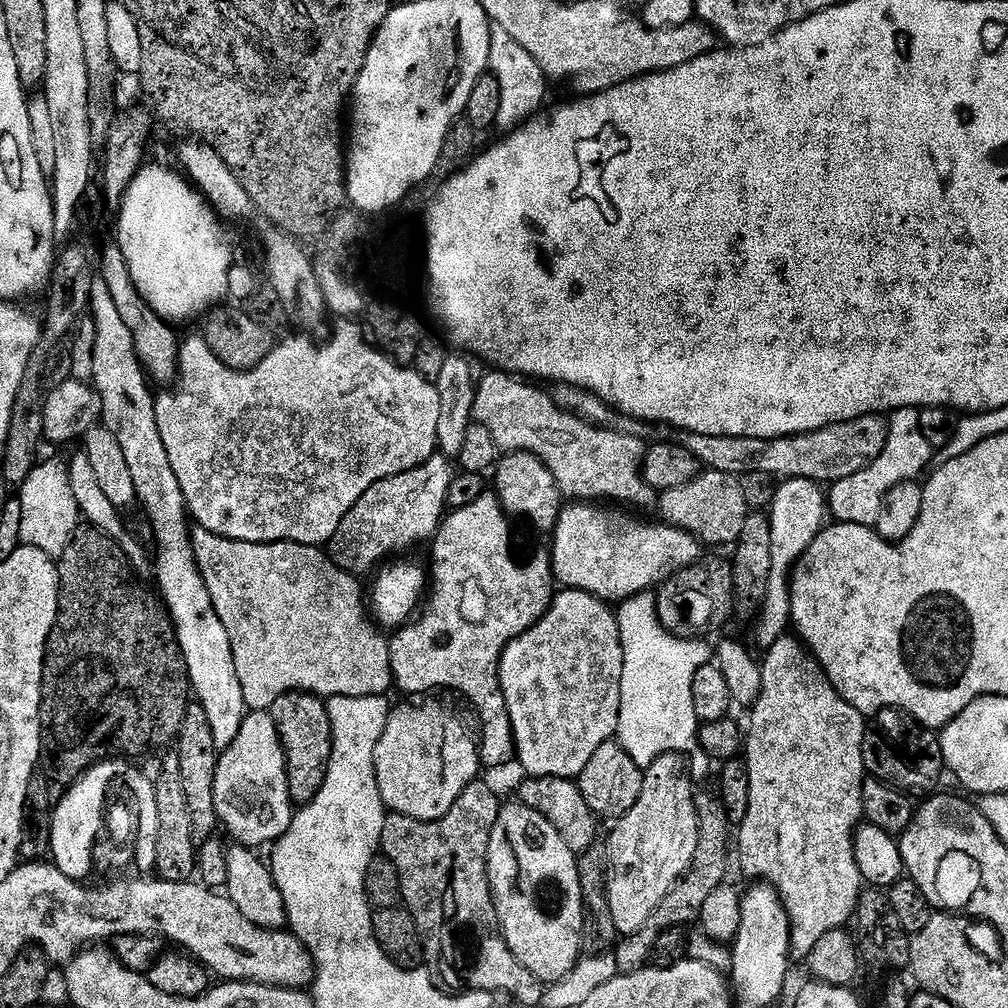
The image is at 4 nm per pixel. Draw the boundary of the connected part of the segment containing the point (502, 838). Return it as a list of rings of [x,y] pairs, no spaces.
[[[513,802],[513,804],[505,803],[498,814],[498,822],[494,822],[494,830],[490,834],[490,846],[488,847],[488,881],[492,887],[492,901],[498,914],[500,932],[510,946],[514,958],[518,958],[521,966],[530,974],[538,977],[545,985],[549,986],[556,983],[557,980],[566,978],[582,957],[582,945],[584,942],[584,903],[582,902],[582,882],[578,878],[578,856],[577,853],[570,850],[570,846],[566,846],[562,834],[558,834],[558,830],[554,830],[554,826],[550,826],[550,822],[546,818],[542,818],[542,814],[530,810],[530,806],[519,802]]]

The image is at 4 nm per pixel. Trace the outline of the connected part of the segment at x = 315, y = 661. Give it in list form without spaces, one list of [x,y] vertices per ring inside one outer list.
[[[197,527],[192,534],[192,549],[196,555],[196,565],[206,582],[206,590],[210,590],[210,602],[222,618],[222,626],[226,626],[226,634],[230,634],[230,650],[234,650],[234,670],[238,670],[238,682],[242,682],[242,698],[245,709],[253,712],[266,712],[272,703],[287,692],[311,692],[321,698],[329,696],[345,696],[346,698],[366,698],[367,696],[383,696],[394,688],[392,679],[392,659],[388,649],[389,637],[374,623],[366,603],[366,592],[360,589],[355,575],[343,572],[335,564],[327,551],[315,544],[299,544],[289,540],[279,540],[273,544],[255,544],[254,542],[238,542],[230,538],[222,538],[218,534]]]

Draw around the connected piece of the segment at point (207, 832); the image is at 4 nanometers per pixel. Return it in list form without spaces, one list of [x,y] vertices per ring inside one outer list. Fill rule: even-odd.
[[[198,702],[188,705],[182,730],[179,731],[176,739],[176,751],[179,754],[182,786],[185,787],[186,806],[193,827],[194,840],[197,844],[201,844],[215,835],[214,830],[220,824],[217,818],[217,807],[214,806],[214,776],[217,774],[220,749],[214,745],[214,734],[211,733],[206,710],[203,710]]]

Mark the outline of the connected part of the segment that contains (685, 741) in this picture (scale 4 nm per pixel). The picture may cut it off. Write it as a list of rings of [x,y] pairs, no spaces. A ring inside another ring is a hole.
[[[640,592],[615,609],[622,638],[622,710],[616,736],[626,754],[630,754],[640,768],[647,770],[659,756],[675,752],[677,756],[686,758],[693,773],[704,772],[710,765],[710,757],[700,748],[698,733],[701,722],[694,714],[692,686],[694,674],[713,659],[714,652],[710,644],[708,648],[707,639],[684,639],[664,629],[656,613],[656,601],[657,597],[652,592]]]

